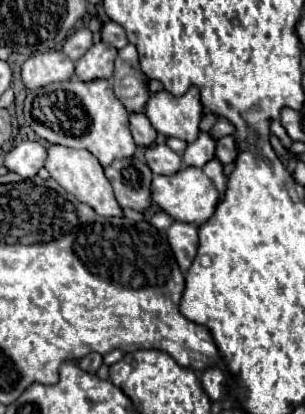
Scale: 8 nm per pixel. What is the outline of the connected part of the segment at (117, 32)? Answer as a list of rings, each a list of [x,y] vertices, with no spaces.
[[[108,21],[108,23],[102,27],[102,41],[104,41],[104,43],[110,43],[110,45],[116,47],[116,49],[122,49],[122,47],[128,45],[128,39],[126,39],[124,29],[122,29],[118,23],[114,23],[114,21]]]

